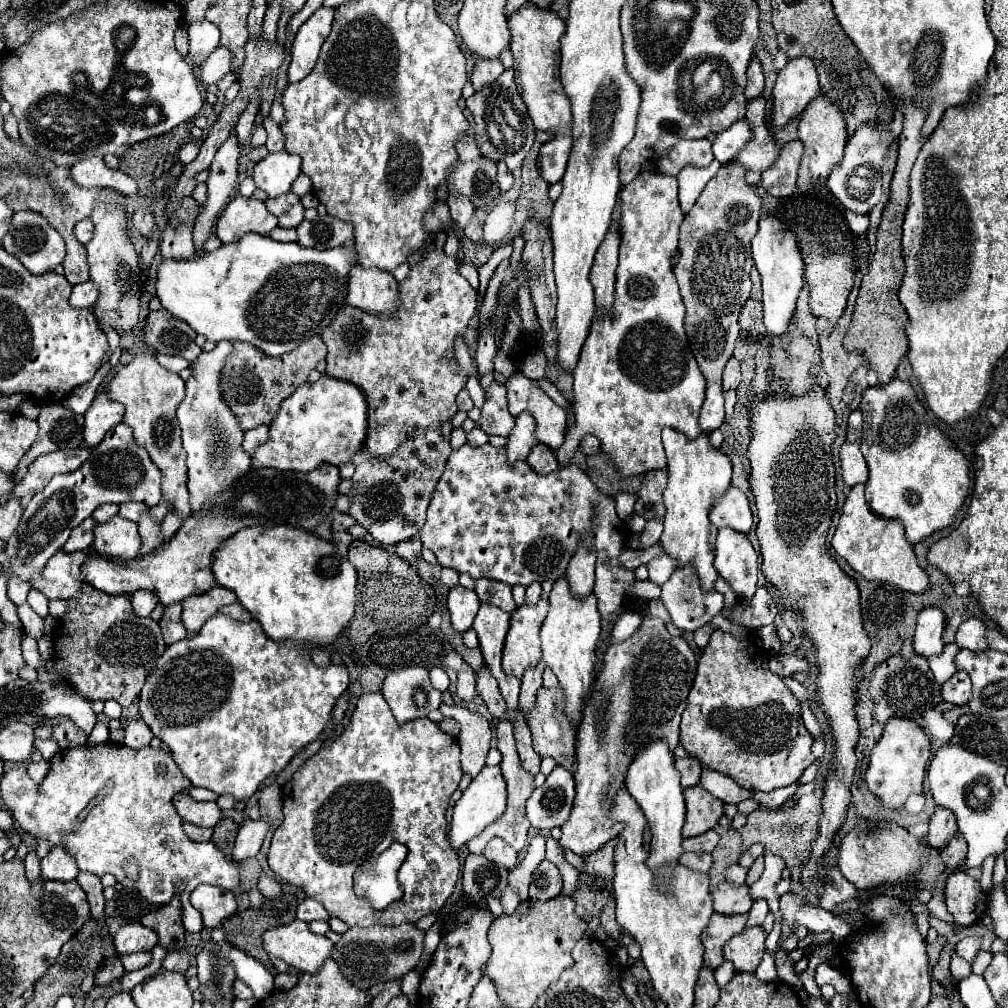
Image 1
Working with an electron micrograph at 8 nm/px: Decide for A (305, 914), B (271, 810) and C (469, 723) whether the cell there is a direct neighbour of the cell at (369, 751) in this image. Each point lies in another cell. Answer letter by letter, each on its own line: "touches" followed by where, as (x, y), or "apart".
A: touches (319, 903)
B: touches (282, 807)
C: touches (460, 754)

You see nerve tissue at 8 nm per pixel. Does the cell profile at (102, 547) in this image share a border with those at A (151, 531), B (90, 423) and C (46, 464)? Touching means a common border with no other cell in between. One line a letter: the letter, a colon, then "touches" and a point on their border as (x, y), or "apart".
A: touches (140, 538)
B: apart
C: apart

